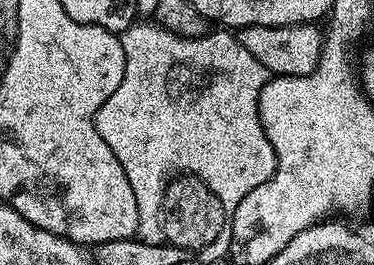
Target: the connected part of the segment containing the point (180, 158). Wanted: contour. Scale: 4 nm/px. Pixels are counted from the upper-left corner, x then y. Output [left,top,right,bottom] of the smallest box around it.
[94,20,276,241]

